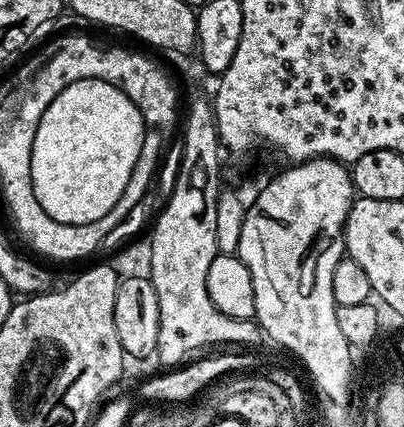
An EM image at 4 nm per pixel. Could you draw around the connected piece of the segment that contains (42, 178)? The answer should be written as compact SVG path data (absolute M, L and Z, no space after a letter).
M105 80L71 82L71 86L67 86L54 95L51 106L47 106L47 110L35 130L35 142L31 150L31 182L35 186L35 198L39 198L39 206L43 206L43 210L47 210L47 214L51 214L51 218L55 218L55 222L64 224L86 224L103 218L103 214L107 214L111 210L111 206L115 206L115 202L119 202L119 198L135 170L135 162L139 158L141 148L147 143L145 132L147 133L147 125L141 112L135 106L135 102L131 98L127 98L127 94L123 94L123 90L117 85L109 84Z

